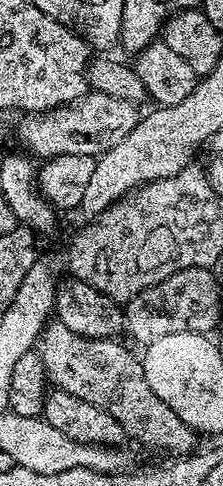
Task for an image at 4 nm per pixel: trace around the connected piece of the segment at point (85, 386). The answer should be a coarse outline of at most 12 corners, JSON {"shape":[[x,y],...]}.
{"shape":[[53,322],[37,353],[56,389],[124,435],[190,455],[189,429],[116,339]]}

